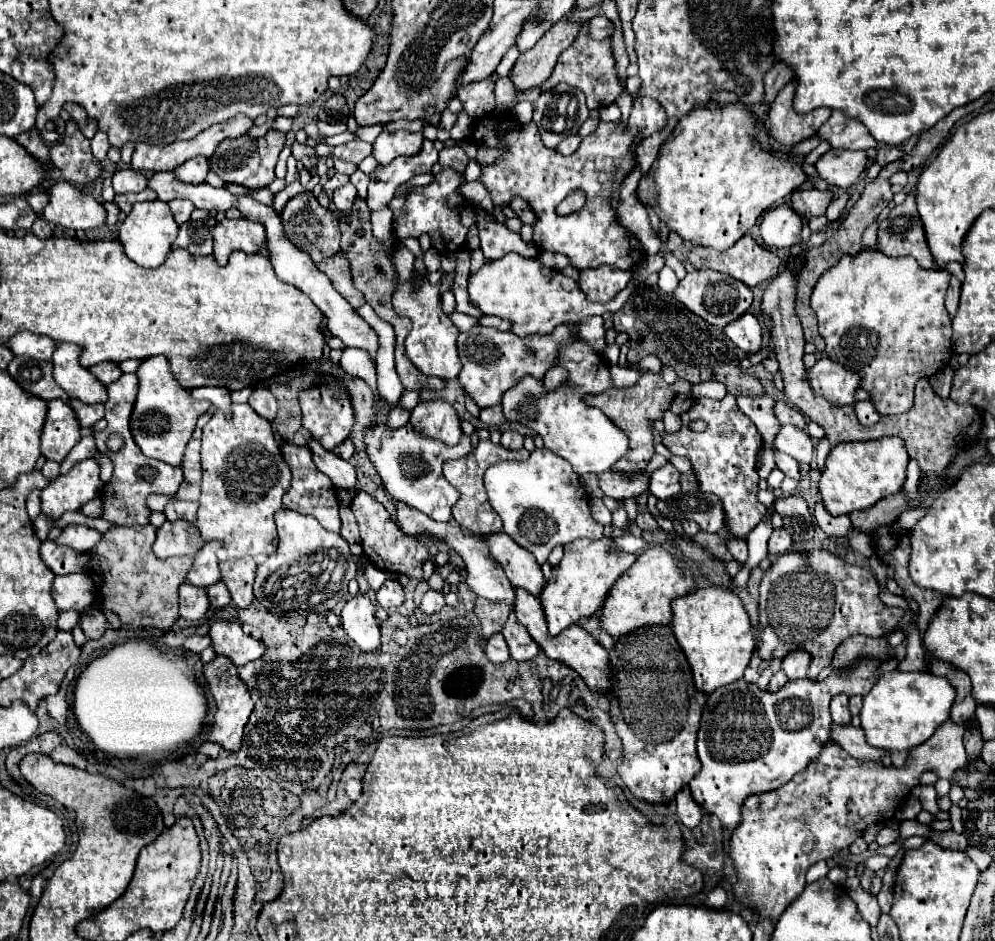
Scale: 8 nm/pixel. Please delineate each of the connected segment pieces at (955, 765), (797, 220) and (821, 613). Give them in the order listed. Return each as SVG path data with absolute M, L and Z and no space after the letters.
M951 719L927 739L911 751L911 759L903 769L897 767L883 767L881 761L859 761L847 751L843 751L837 743L827 743L821 755L807 767L805 773L795 775L787 785L761 793L751 795L743 803L743 821L737 831L731 835L731 851L729 857L733 861L737 881L733 885L733 895L739 903L757 913L759 921L769 919L777 923L779 915L785 911L787 903L795 901L801 891L805 889L805 873L807 869L817 863L819 859L831 859L837 851L849 847L869 823L889 821L895 815L897 805L909 795L909 791L919 783L917 773L935 771L943 779L951 779L951 775L967 763L967 753L963 749L963 725L955 725Z
M781 203L773 209L769 209L763 215L763 221L759 225L761 237L767 247L791 247L801 241L801 217L791 209L789 203Z
M811 549L807 563L801 559L799 551L789 551L773 561L773 567L763 575L761 587L759 587L759 657L767 663L781 661L787 653L793 649L803 649L811 653L811 669L809 679L815 679L815 675L829 667L837 647L853 637L853 635L865 635L865 637L887 637L891 631L897 629L899 621L905 617L905 609L885 605L879 599L879 585L869 569L843 563L839 557L825 549Z

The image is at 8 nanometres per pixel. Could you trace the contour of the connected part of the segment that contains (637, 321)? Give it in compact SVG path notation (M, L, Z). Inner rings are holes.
M641 283L629 295L627 303L613 315L613 327L615 331L629 335L629 365L639 365L643 357L655 355L663 365L671 367L681 379L687 379L689 383L719 381L727 387L727 393L735 397L765 395L765 389L755 375L739 371L733 359L737 349L723 333L723 327L715 327L705 319L699 319L697 315L687 311L671 293L665 295L657 287L647 287Z

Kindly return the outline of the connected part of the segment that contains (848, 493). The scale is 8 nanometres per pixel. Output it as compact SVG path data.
M883 437L879 441L865 441L865 443L839 443L831 449L825 471L819 481L819 491L823 497L823 505L831 515L849 515L851 511L861 511L867 507L873 507L879 499L885 499L887 495L895 495L903 489L905 477L907 477L907 465L909 455L903 447L903 439L899 437Z

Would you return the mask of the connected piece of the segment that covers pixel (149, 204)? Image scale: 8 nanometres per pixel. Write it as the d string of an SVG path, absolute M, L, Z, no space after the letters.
M155 199L155 201L145 201L145 203L135 203L131 213L123 223L119 223L119 241L125 247L125 255L135 261L141 267L159 267L167 253L171 251L173 241L177 239L177 229L179 225L175 223L171 209L167 203Z

